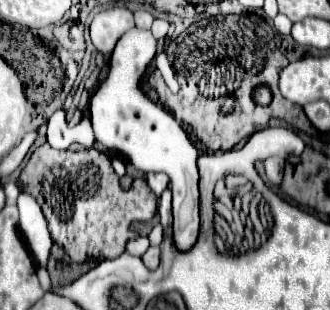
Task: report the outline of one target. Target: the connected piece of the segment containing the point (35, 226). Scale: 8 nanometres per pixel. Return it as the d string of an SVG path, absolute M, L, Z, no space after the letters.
M21 193L19 195L19 229L27 241L27 247L35 259L35 263L39 267L47 267L47 259L49 259L49 251L51 251L51 235L47 229L47 221L45 215L41 211L41 207L37 205L37 201L27 195Z

